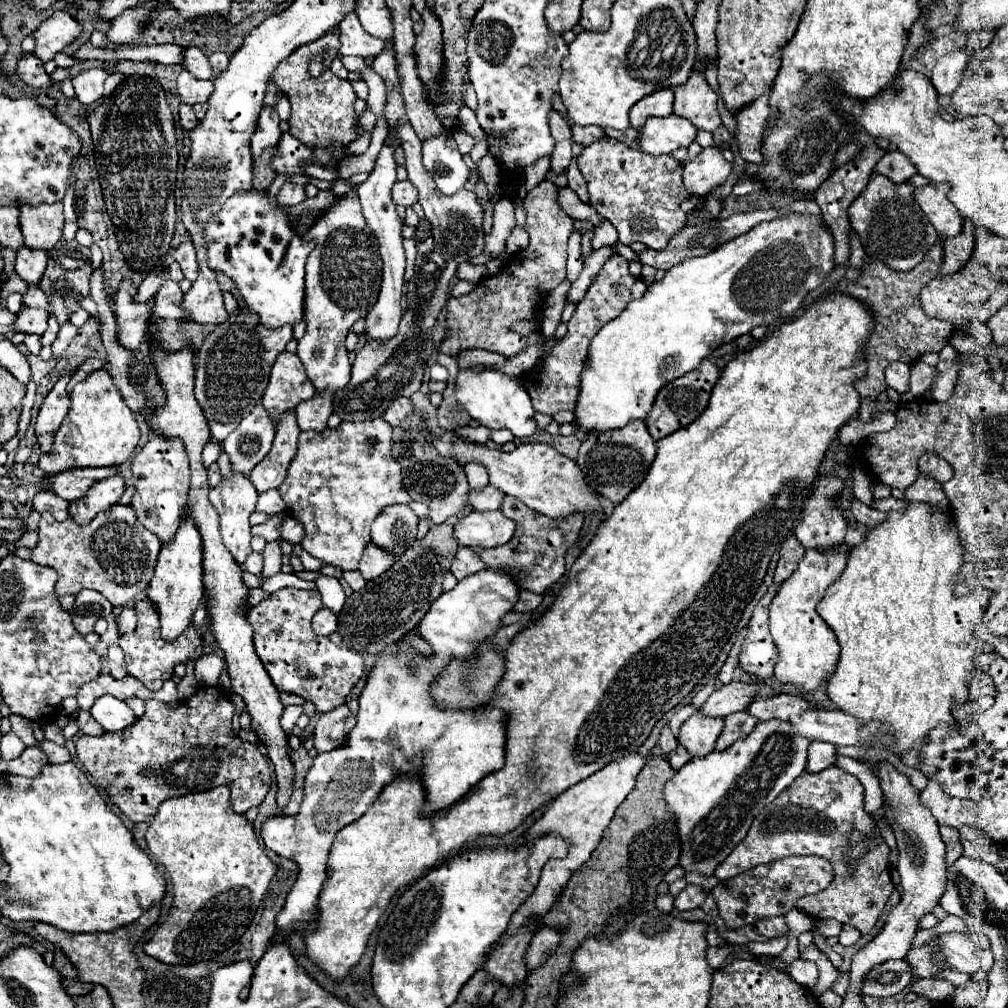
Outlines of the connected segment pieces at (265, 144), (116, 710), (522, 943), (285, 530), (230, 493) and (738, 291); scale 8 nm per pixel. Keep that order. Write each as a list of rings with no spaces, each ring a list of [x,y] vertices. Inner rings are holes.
[[[264,107],[260,113],[260,119],[258,119],[254,137],[252,137],[252,157],[254,159],[278,143],[278,139],[282,135],[278,123],[280,123],[278,113],[272,107]]]
[[[98,697],[90,709],[96,723],[102,725],[104,731],[120,731],[128,725],[132,725],[138,717],[126,707],[124,701],[118,701],[116,697]]]
[[[520,929],[512,939],[508,939],[502,947],[498,947],[486,961],[484,969],[492,979],[500,981],[504,987],[518,987],[526,979],[526,963],[524,951],[532,941],[530,929]]]
[[[286,517],[286,519],[282,519],[282,523],[280,523],[280,537],[284,539],[284,541],[288,541],[288,543],[292,543],[292,545],[296,545],[296,543],[300,543],[302,541],[302,537],[304,537],[304,527],[294,519],[294,517]]]
[[[236,475],[224,479],[216,489],[210,489],[210,501],[218,509],[218,515],[220,515],[222,541],[238,565],[242,565],[246,561],[246,557],[252,553],[252,547],[250,547],[252,533],[250,533],[248,517],[254,513],[256,499],[258,499],[258,491],[254,489],[254,485],[248,479],[236,477]]]
[[[788,213],[788,215],[782,215],[778,219],[772,219],[772,221],[762,221],[760,225],[756,225],[754,229],[750,229],[748,233],[744,235],[738,235],[736,239],[720,245],[716,251],[710,251],[708,255],[704,257],[686,257],[686,261],[680,261],[678,265],[670,267],[664,275],[664,279],[660,281],[654,281],[646,293],[640,297],[640,299],[634,299],[628,303],[628,307],[622,311],[620,317],[612,319],[608,325],[604,325],[598,335],[592,339],[592,345],[590,345],[590,353],[588,353],[588,363],[584,365],[584,371],[582,371],[582,385],[580,385],[580,395],[578,395],[578,405],[576,405],[576,423],[578,427],[582,429],[582,433],[586,435],[590,429],[618,429],[618,427],[624,427],[628,421],[632,419],[644,419],[648,415],[648,411],[652,409],[652,403],[654,403],[654,397],[656,393],[660,391],[662,385],[674,381],[676,377],[696,369],[700,365],[702,359],[706,359],[716,347],[724,345],[724,343],[730,343],[732,339],[740,337],[740,335],[746,335],[750,333],[754,327],[758,325],[764,325],[764,327],[774,327],[778,323],[782,323],[784,319],[790,319],[796,315],[796,311],[800,311],[804,307],[804,297],[812,291],[812,289],[818,289],[824,281],[824,277],[834,269],[834,239],[832,239],[832,233],[828,231],[824,219],[820,215],[810,215],[810,213]]]

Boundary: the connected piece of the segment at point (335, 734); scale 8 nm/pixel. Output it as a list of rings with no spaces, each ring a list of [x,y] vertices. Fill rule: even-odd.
[[[340,705],[338,709],[320,715],[318,725],[314,729],[316,753],[326,753],[344,747],[348,741],[348,733],[354,729],[354,725],[356,717],[348,711],[346,705]]]

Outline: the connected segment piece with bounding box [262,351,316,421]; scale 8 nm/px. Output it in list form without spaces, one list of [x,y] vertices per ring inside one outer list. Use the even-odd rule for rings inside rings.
[[[282,351],[272,367],[262,405],[266,407],[270,417],[278,421],[280,413],[284,413],[286,409],[294,409],[302,401],[308,401],[314,393],[316,391],[306,377],[300,357],[296,353]]]

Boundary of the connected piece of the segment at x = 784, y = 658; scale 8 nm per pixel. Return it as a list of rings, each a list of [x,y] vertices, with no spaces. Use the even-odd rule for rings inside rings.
[[[842,545],[836,551],[818,553],[814,549],[806,551],[800,567],[778,587],[772,603],[770,603],[770,635],[778,649],[778,663],[774,667],[774,677],[796,689],[796,693],[808,695],[816,691],[826,677],[836,669],[840,657],[840,645],[832,629],[822,621],[816,613],[818,601],[822,601],[822,593],[834,583],[846,565],[848,545]]]

